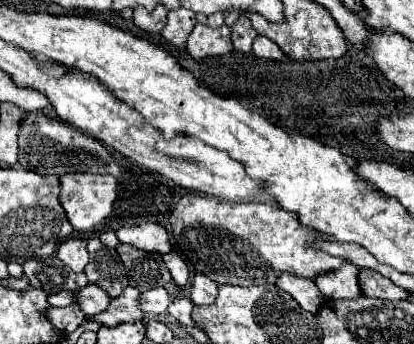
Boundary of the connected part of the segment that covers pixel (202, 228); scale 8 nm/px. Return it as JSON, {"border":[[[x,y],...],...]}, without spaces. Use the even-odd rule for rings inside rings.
{"border":[[[185,193],[169,217],[173,251],[183,255],[195,271],[223,285],[273,285],[281,273],[293,273],[313,279],[317,273],[337,269],[345,263],[325,251],[307,247],[321,237],[313,229],[305,229],[293,213],[265,203],[225,203],[209,195]]]}

